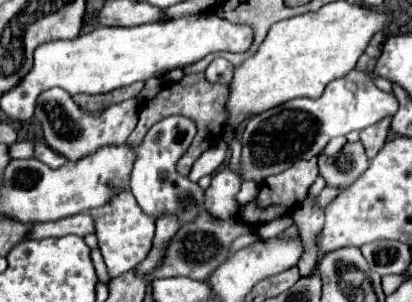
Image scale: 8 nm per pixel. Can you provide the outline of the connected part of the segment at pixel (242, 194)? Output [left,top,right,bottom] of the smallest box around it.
[238,182,258,204]

